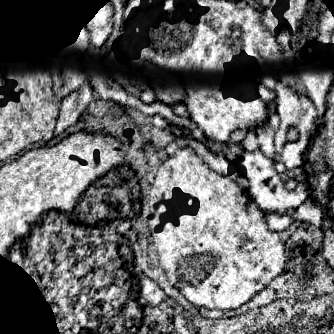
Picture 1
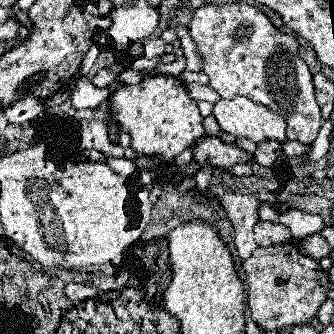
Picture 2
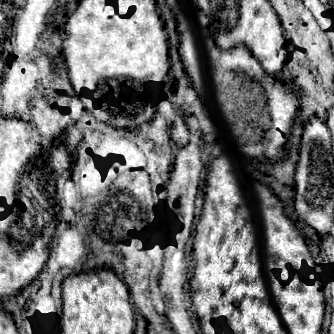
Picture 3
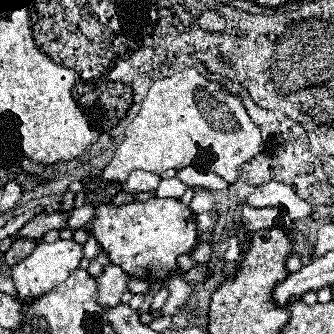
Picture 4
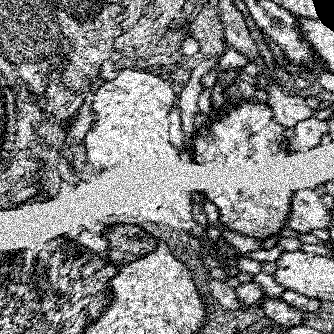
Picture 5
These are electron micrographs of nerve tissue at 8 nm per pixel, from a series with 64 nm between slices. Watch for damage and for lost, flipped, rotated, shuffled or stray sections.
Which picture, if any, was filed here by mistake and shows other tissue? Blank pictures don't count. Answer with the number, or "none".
3

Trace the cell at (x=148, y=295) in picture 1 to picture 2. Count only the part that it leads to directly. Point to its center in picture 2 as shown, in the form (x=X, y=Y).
(x=78, y=293)

